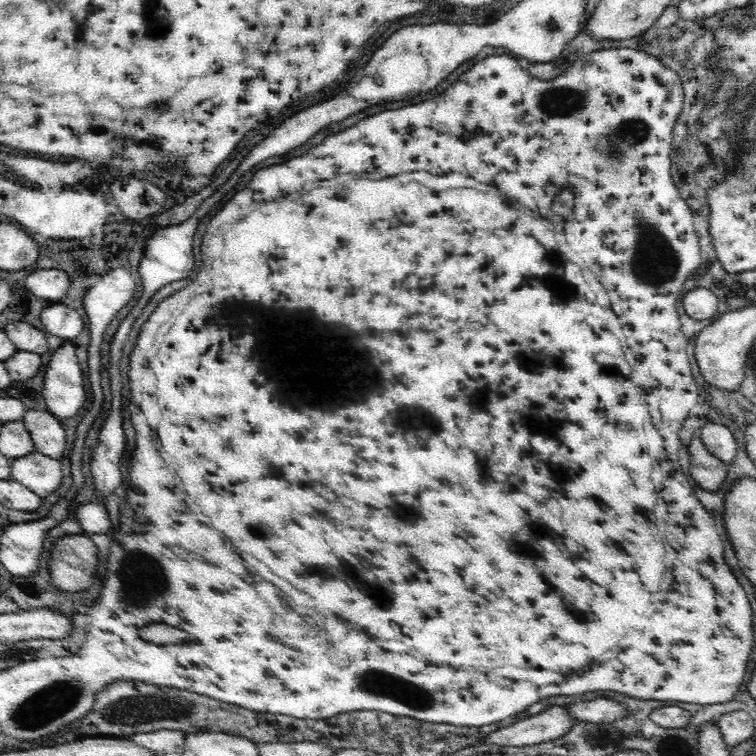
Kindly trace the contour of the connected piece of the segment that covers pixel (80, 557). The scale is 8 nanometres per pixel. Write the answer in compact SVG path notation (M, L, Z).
M86 534L56 540L48 562L48 583L64 593L82 593L94 582L98 549Z

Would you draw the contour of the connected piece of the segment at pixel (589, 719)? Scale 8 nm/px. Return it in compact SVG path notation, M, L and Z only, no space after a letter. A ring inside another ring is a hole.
M606 697L580 701L566 707L575 723L611 723L629 715L621 702Z

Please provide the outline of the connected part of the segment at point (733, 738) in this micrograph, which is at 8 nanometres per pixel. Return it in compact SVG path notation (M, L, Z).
M745 710L723 714L716 725L728 746L736 746L755 735L753 718Z

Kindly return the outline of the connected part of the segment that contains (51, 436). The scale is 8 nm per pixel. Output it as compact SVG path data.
M26 408L21 421L31 437L36 452L59 461L63 458L65 434L53 414Z

